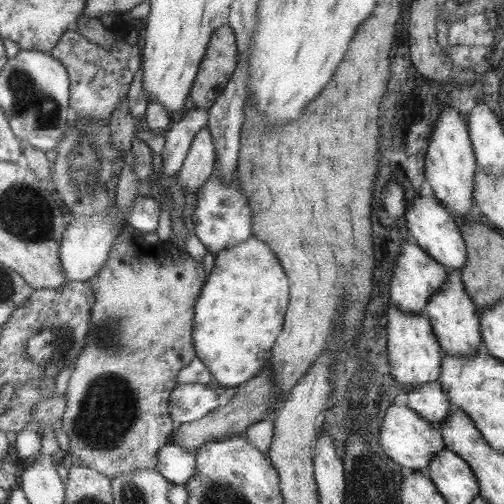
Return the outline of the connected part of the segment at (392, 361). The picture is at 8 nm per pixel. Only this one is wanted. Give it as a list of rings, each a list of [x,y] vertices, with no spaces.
[[[391,305],[387,309],[387,365],[395,385],[405,393],[414,390],[414,386],[436,383],[439,380],[439,346],[436,336],[431,332],[428,318],[423,314],[404,313]]]

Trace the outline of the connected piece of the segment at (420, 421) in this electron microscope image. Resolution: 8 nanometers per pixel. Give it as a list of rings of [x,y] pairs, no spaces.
[[[391,404],[386,409],[381,419],[377,443],[385,453],[385,456],[388,456],[389,459],[408,473],[426,473],[433,455],[437,454],[437,451],[445,449],[440,433],[433,428],[429,421],[426,421],[424,417],[421,417],[408,407],[399,408],[399,406],[394,404]]]

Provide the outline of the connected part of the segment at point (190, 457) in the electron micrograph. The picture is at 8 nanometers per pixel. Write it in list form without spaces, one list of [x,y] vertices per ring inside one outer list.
[[[169,438],[156,455],[156,468],[173,485],[183,485],[195,470],[194,452],[185,451],[181,446],[175,445]]]

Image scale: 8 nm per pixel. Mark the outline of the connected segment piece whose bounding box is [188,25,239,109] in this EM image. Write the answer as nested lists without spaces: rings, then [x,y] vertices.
[[[228,25],[217,28],[209,39],[200,70],[193,79],[192,90],[188,94],[191,106],[203,109],[211,107],[231,78],[238,59],[232,29]]]

